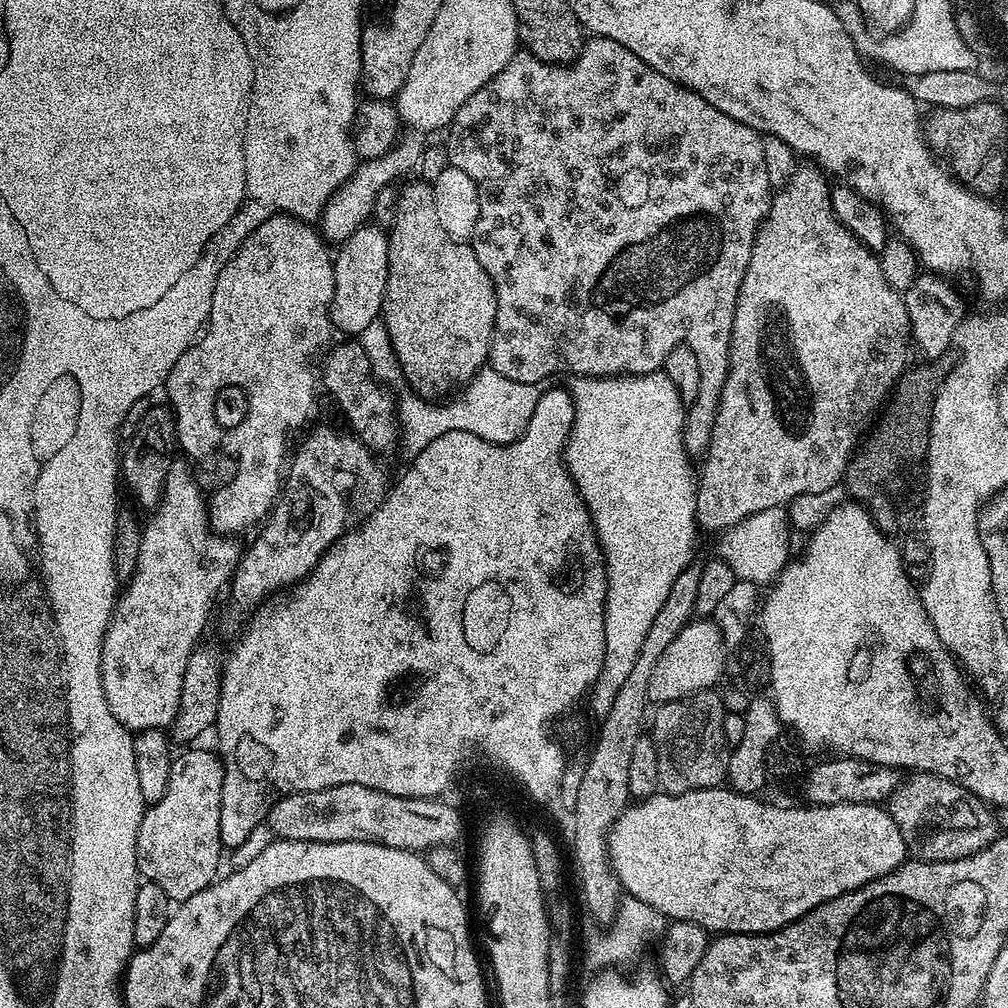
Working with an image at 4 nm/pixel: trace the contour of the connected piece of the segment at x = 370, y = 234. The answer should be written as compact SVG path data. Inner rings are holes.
M369 222L354 230L334 256L334 298L328 313L337 333L361 334L371 323L381 319L387 277L388 232L381 225Z

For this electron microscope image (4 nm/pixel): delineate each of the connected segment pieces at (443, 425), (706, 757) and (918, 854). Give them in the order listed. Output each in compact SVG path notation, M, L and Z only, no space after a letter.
M485 366L461 388L451 399L451 402L426 401L416 393L408 392L404 397L401 395L397 401L397 420L400 423L399 449L403 450L406 454L405 457L414 457L424 450L430 442L434 442L435 438L440 438L442 434L454 430L475 434L491 444L509 444L510 441L516 440L523 434L530 418L533 416L538 400L544 392L548 391L549 387L548 380L539 380L534 383L518 382L516 379L503 377L502 374L498 374L490 366Z
M716 690L695 692L686 698L678 698L674 702L666 702L655 709L656 717L651 717L650 735L652 744L658 750L658 778L663 791L677 796L683 792L693 792L703 788L719 788L725 783L728 775L730 745L723 734L725 716L724 701Z
M913 771L909 778L901 779L900 784L886 801L888 813L894 818L898 830L902 830L902 838L908 843L908 851L918 860L957 860L973 856L993 843L998 835L996 816L991 807L977 798L970 790L966 790L958 782L950 778L942 778L933 772Z

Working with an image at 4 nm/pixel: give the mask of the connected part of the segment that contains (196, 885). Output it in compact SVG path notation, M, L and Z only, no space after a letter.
M200 746L189 747L192 748L189 752L184 752L181 756L179 753L173 759L166 794L162 794L162 798L155 800L145 811L136 839L136 869L147 883L162 886L162 890L166 890L166 894L174 902L189 900L213 883L217 875L216 859L222 853L218 818L222 806L224 761L215 751L207 752L204 748L196 747Z

